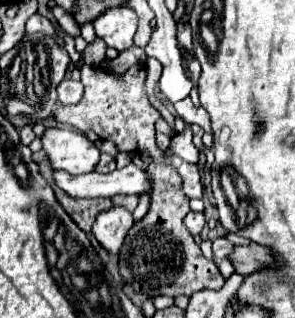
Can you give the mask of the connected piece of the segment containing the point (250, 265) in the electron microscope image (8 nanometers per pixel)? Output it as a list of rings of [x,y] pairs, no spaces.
[[[246,244],[246,246],[234,246],[234,250],[228,254],[228,260],[232,262],[236,274],[248,276],[252,272],[258,272],[262,266],[270,266],[270,262],[274,262],[274,256],[264,246]]]

